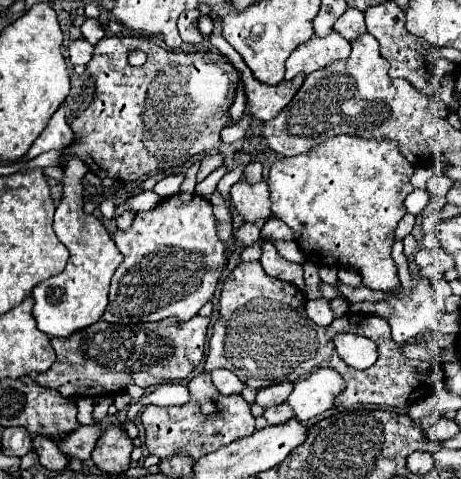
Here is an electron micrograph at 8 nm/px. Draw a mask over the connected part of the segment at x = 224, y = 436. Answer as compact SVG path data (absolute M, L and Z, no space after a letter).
M198 371L196 377L188 379L188 391L190 401L186 405L176 407L146 405L144 413L140 415L142 425L146 429L146 447L150 455L166 459L182 453L188 455L192 461L198 461L200 457L220 449L222 445L228 445L230 441L252 435L256 431L250 405L242 399L242 395L222 395L214 387L210 373Z

